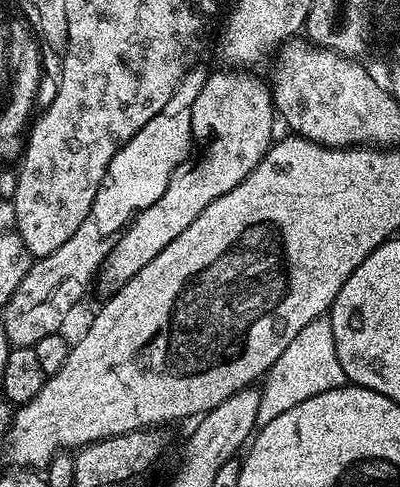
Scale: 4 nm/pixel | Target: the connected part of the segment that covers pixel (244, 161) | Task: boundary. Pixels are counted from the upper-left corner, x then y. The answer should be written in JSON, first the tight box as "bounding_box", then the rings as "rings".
{"bounding_box":[99,70,275,294],"rings":[[[249,70],[225,71],[229,72],[210,71],[206,75],[203,90],[199,90],[199,98],[195,98],[195,106],[191,110],[195,155],[184,160],[173,171],[173,176],[167,182],[167,190],[163,190],[163,198],[159,198],[155,206],[147,206],[147,210],[138,212],[129,221],[129,227],[113,240],[113,249],[109,251],[109,256],[99,273],[99,284],[101,280],[101,288],[105,294],[118,292],[130,278],[139,274],[139,270],[143,270],[143,266],[147,266],[147,262],[151,262],[151,258],[155,258],[155,254],[159,254],[171,242],[175,242],[175,238],[179,238],[179,234],[183,234],[183,230],[187,230],[187,226],[191,226],[191,222],[195,222],[195,218],[203,214],[203,210],[207,210],[207,206],[211,206],[215,198],[223,198],[223,194],[239,186],[239,182],[243,182],[243,178],[247,178],[247,174],[255,170],[255,166],[274,143],[275,109],[270,85],[266,81],[264,84],[259,77],[253,76],[257,74]]]}

